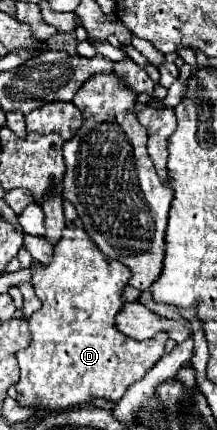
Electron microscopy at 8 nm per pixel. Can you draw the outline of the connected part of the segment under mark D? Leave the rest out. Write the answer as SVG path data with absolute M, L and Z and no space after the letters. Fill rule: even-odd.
M76 221L72 227L62 231L62 239L54 247L54 259L50 265L40 265L32 273L32 287L42 301L42 307L32 313L28 319L30 327L30 345L16 353L20 363L20 381L16 383L18 389L18 405L32 409L36 413L52 413L76 407L80 403L90 403L94 399L106 401L120 401L126 389L140 381L164 355L164 345L168 341L166 333L160 333L146 341L134 341L124 337L114 327L114 317L122 307L120 293L130 279L130 271L120 261L108 259L88 237L84 237L82 223Z

